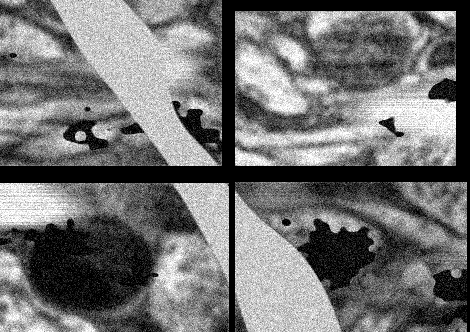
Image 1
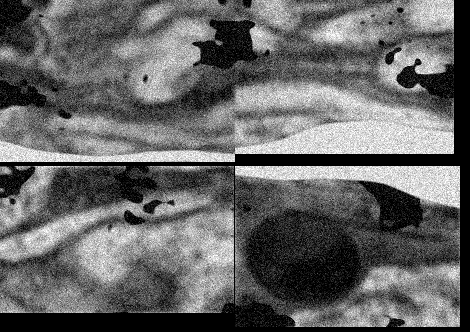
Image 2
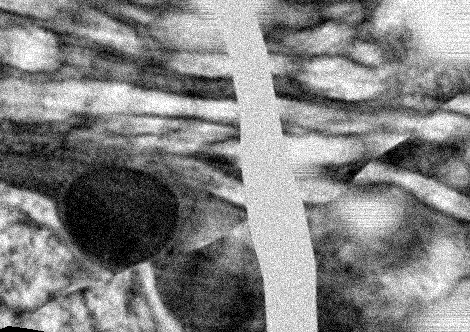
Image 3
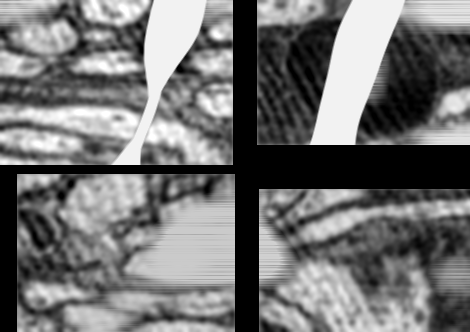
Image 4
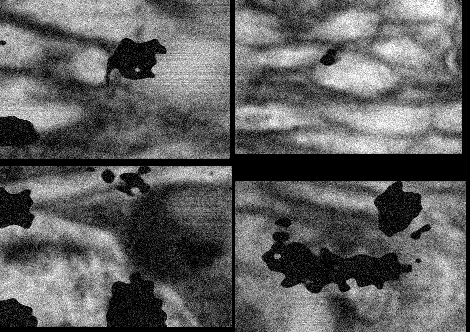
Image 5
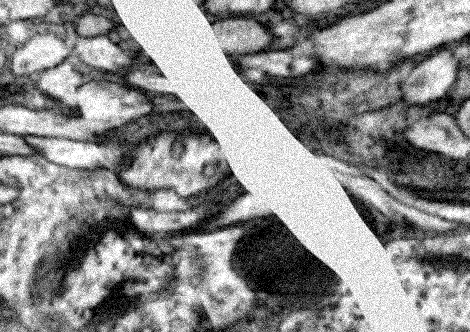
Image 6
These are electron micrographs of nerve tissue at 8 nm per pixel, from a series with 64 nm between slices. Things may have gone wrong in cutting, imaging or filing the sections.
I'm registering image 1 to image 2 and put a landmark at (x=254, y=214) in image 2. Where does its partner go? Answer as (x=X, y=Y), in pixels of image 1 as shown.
(x=151, y=229)

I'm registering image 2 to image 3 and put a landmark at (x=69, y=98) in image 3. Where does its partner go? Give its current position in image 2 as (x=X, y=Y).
(x=357, y=110)

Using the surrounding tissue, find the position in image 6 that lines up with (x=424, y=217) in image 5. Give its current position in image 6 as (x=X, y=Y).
(x=56, y=181)

